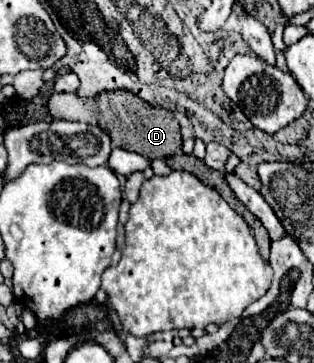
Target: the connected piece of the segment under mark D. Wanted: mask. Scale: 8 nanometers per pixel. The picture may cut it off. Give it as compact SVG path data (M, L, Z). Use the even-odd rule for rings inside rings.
M116 90L116 92L102 92L96 98L78 98L76 94L58 94L54 92L48 98L48 112L52 118L62 118L62 120L76 120L76 122L86 122L92 126L100 126L110 138L112 144L136 154L142 154L148 160L156 158L168 158L174 154L182 152L182 136L180 136L180 126L170 110L164 108L152 108L138 96Z

